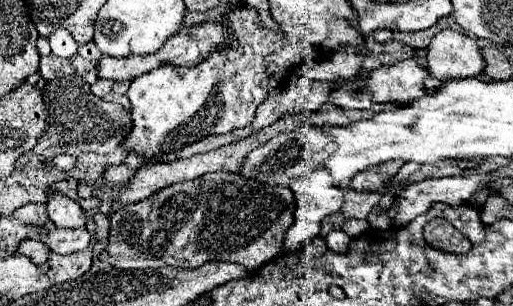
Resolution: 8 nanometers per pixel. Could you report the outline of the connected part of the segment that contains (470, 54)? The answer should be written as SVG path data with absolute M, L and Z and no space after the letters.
M439 31L425 49L427 71L441 81L455 77L475 77L483 71L485 61L475 41L459 31Z

